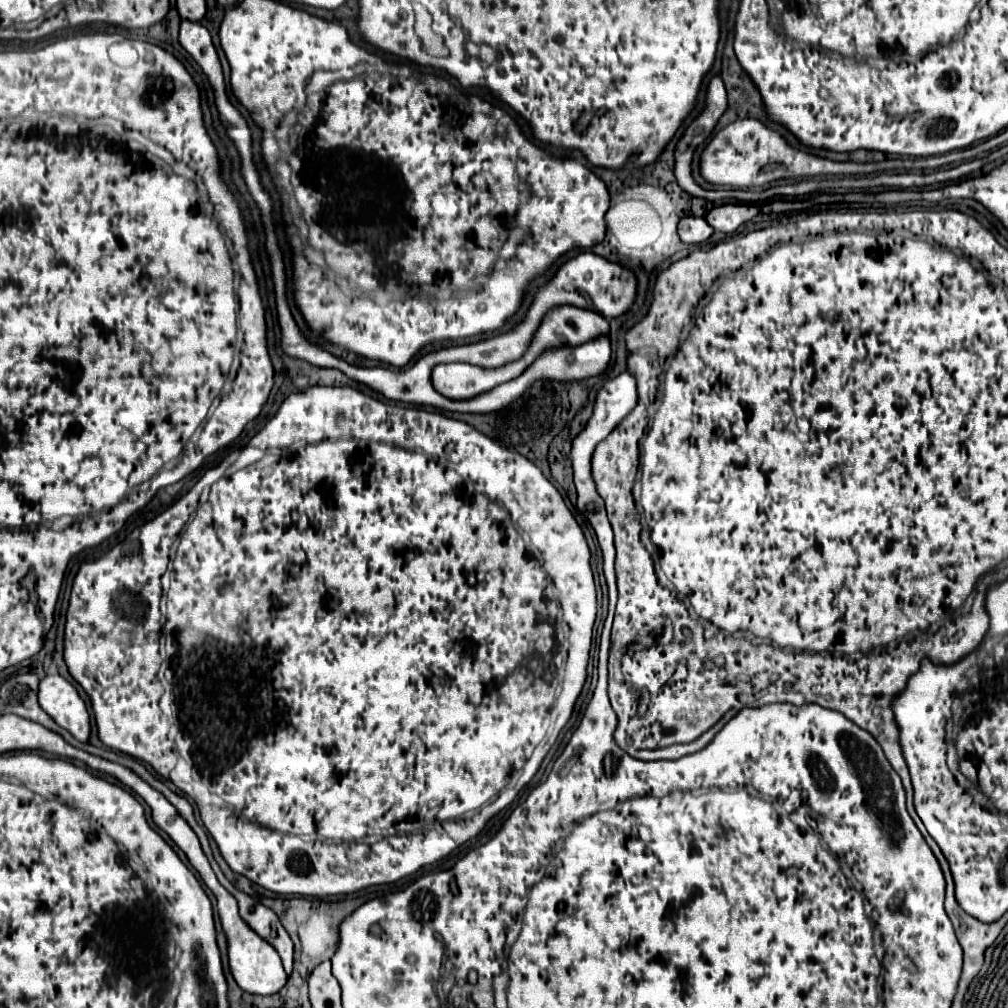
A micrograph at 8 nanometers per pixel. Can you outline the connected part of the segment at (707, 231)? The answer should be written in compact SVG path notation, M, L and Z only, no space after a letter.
M685 217L679 223L679 237L683 243L703 243L713 235L713 227L701 217Z

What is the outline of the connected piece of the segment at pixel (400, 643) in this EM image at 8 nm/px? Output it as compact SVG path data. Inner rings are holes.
M309 387L309 389L305 389L305 391L301 391L301 393L293 393L293 395L289 395L289 397L287 397L287 399L285 399L285 401L283 401L283 403L281 403L281 407L279 407L279 411L277 411L277 415L275 415L275 417L273 417L273 419L271 419L271 421L269 421L269 423L267 423L267 425L265 425L265 427L263 427L263 429L261 429L261 431L259 431L259 433L257 433L257 435L255 435L255 437L253 437L253 439L251 439L251 441L249 441L249 443L248 443L248 444L247 444L247 445L246 445L246 446L245 446L245 447L243 447L243 448L241 448L241 449L239 449L239 450L233 450L233 451L232 451L232 452L230 452L230 453L229 453L229 454L228 454L228 455L227 455L227 456L226 456L226 457L225 457L225 458L224 458L224 459L223 459L223 460L222 460L222 461L221 461L221 462L220 462L220 463L219 463L219 464L218 464L218 465L217 465L217 467L213 467L213 469L209 469L209 471L207 471L207 473L205 473L205 477L203 477L203 479L201 479L201 481L199 481L199 483L197 483L197 485L195 485L195 487L193 487L193 489L191 489L191 491L189 491L189 493L186 493L186 494L185 494L185 495L183 495L183 496L182 496L182 497L180 497L180 499L179 499L179 501L177 501L177 503L173 503L173 505L171 505L171 507L169 507L169 509L167 509L167 511L163 511L163 513L161 513L161 515L157 515L157 517L155 517L155 519L151 519L151 521L149 521L149 523L145 523L145 525L143 525L143 527L141 527L141 529L135 529L135 531L133 531L133 533L129 533L129 535L127 535L127 539L125 539L125 541L123 541L123 543L119 543L119 545L115 545L115 547L113 547L113 549L109 549L109 551L107 551L107 553L103 553L103 555L101 555L101 557L99 557L99 559L95 559L95 561L87 561L87 563L83 563L83 565L81 565L81 567L79 567L79 571L77 571L77 575L75 575L75 581L73 581L73 587L71 587L71 597L69 597L69 609L67 609L67 623L65 623L65 649L63 649L63 659L65 659L65 665L67 665L67 669L69 669L69 673L71 673L71 677L73 677L73 679L75 679L75 681L77 681L77 683L79 683L79 685L81 685L81 687L83 687L83 691L85 691L85 693L87 693L87 695L89 695L89 699L91 699L91 707L93 707L93 713L95 713L95 723L97 723L97 735L99 735L99 739L101 739L101 741L103 741L103 743L105 743L105 745L107 745L107 747L111 747L111 749L115 749L115 751L121 751L121 753L127 753L127 755L131 755L131 757L135 757L135 759L141 759L141 761L145 761L145 763L149 763L149 765L151 765L151 767L153 767L153 769L155 769L155 771L157 771L157 773L159 773L159 775L161 775L161 777L165 777L165 779L169 779L169 780L170 780L170 781L171 781L171 782L172 782L172 783L173 783L173 784L174 784L174 785L175 785L175 786L176 786L176 788L178 788L178 789L179 789L179 790L181 790L181 791L182 791L182 792L184 792L184 793L186 793L186 794L187 794L187 795L188 795L188 797L191 797L191 798L192 798L192 799L193 799L193 800L194 800L194 802L195 802L195 804L196 804L196 805L197 805L197 808L198 808L198 810L199 810L199 813L200 813L200 816L201 816L201 821L203 821L203 825L204 825L204 827L205 827L205 828L206 828L206 830L207 830L207 831L209 831L209 835L211 835L211 837L213 837L213 839L215 839L215 843L217 843L217 847L219 847L219 851L221 851L221 855L223 855L223 859L225 859L225 861L227 861L227 865L229 865L229 867L231 867L231 871L235 871L235 873L239 873L239 875L243 875L243 877L247 877L247 879L249 879L249 881L253 881L253 883L257 883L257 885L259 885L259 887L263 887L263 889L267 889L267 891L273 891L273 893L277 893L277 895L303 895L303 897L331 897L331 895L347 895L347 893L355 893L355 891L359 891L359 889L365 889L365 887L371 887L371 885L383 885L383 883L395 883L395 881L399 881L399 879L403 879L403 877L407 877L407 875L411 875L411 873L415 873L415 871L417 871L417 869L421 869L421 867L425 867L425 865L429 865L429 863L435 863L435 861L439 861L439 859L443 859L443 857L447 857L447 855L449 855L449 853L451 853L451 851L453 851L453 849L457 849L457 847L459 847L459 845L463 845L463 843L465 843L465 841L469 841L469 839L471 839L471 837L475 837L475 835L477 835L477 833L479 833L479 831L481 831L481 829L483 829L483 827L485 827L485 823L487 823L487 821L489 821L489 819L491 819L491 817L493 817L493 815L497 815L497 813L499 813L499 811L501 811L501 809L503 809L503 807L507 807L507 805L511 805L511 804L512 804L512 803L513 803L513 802L514 802L514 800L515 800L515 799L516 799L516 797L517 797L517 795L518 795L518 793L519 793L519 792L520 792L520 791L521 791L521 790L522 790L522 789L523 789L523 788L524 788L524 787L525 787L525 786L526 786L526 785L527 785L527 784L528 784L528 783L529 783L529 782L530 782L530 781L531 781L531 779L532 779L532 778L533 778L533 777L534 777L534 775L535 775L535 774L536 774L536 773L537 773L537 771L538 771L538 769L539 769L539 768L540 768L540 765L541 765L541 763L542 763L542 761L543 761L543 759L544 759L544 758L545 758L545 756L546 756L546 755L547 755L547 753L548 753L548 752L549 752L549 750L550 750L550 748L551 748L551 747L552 747L552 745L553 745L553 744L554 744L554 743L555 743L555 741L556 741L556 740L557 740L557 738L558 738L558 734L559 734L559 733L560 733L560 731L561 731L561 729L563 729L563 725L566 725L566 723L567 723L567 722L568 722L568 721L569 721L569 717L571 717L571 714L572 714L572 713L573 713L573 708L574 708L574 705L575 705L575 702L576 702L576 700L577 700L577 698L578 698L578 696L579 696L579 695L580 695L580 693L581 693L581 690L582 690L582 689L583 689L583 685L584 685L584 683L585 683L585 680L586 680L586 678L587 678L587 666L588 666L588 661L589 661L589 652L590 652L590 648L591 648L591 642L592 642L592 630L593 630L593 626L594 626L594 623L595 623L595 619L596 619L596 614L597 614L597 598L596 598L596 587L595 587L595 583L593 583L593 573L591 573L591 551L589 551L589 547L587 547L587 541L585 541L585 535L583 535L583 531L581 531L581 527L579 527L579 523L577 523L577 519L575 519L575 517L573 517L573 513L571 513L571 509L569 509L569 507L567 507L567 505L565 505L565 501L563 501L563 497L561 497L561 493L559 493L559 491L557 491L557 489L555 489L555 487L553 487L553 485L551 485L551 483L549 483L549 481L547 481L547 479L545 479L545 475L543 475L543 473L541 473L541 469L539 469L539 467L537 467L537 465L535 465L535 463L531 463L531 461L529 461L529 459L527 459L527 457L523 457L523 455L519 455L519 453L515 453L515 451L511 451L511 449L505 449L505 447L501 447L501 445L499 445L499 443L495 443L495 441L493 441L493 439L489 439L489 437L487 437L487 435L483 435L483 433L479 433L479 431L477 431L477 429L475 429L475 427L471 427L471 425L467 425L467 423L463 423L463 421L457 421L457 419L451 419L451 417L445 417L445 414L443 414L443 413L441 413L441 412L438 412L438 411L423 411L423 409L411 409L411 407L397 407L397 405L385 405L385 403L381 403L381 401L377 401L377 399L373 399L373 397L369 397L369 395L365 395L365 393L361 393L361 391L357 391L357 389L351 389L351 387ZM183 527L185 527L185 531L183 531L183 535L181 535L181 543L179 543L179 547L177 547L177 557L175 557L175 561L173 561L173 579L171 579L171 591L167 591L167 609L165 609L165 631L167 631L167 633L169 633L169 635L171 635L171 637L173 637L173 641L175 641L175 643L177 643L177 645L175 645L175 651L173 651L173 653L171 653L171 659L169 659L169 671L171 671L171 693L173 693L173 703L175 703L175 707L177 707L177 723L175 723L175 725L177 725L177 727L171 727L171 725L169 725L169 720L170 720L170 718L171 718L171 717L172 717L172 716L165 716L165 715L163 715L163 713L161 713L161 709L159 709L159 699L161 699L161 695L163 695L163 685L161 685L161 683L159 683L159 679L157 679L157 671L159 671L159 665L161 665L161 657L159 657L159 638L160 638L160 637L161 637L161 635L162 635L162 631L161 631L161 628L162 628L162 625L161 625L161 623L160 623L160 619L161 619L161 609L159 609L159 599L161 599L161 575L163 575L163 573L165 573L165 569L167 569L167 555L169 555L169 549L171 549L171 545L173 545L173 541L175 541L175 539L177 539L177 535L179 535L179 533L181 533L181 529L183 529ZM561 618L563 618L563 619L565 619L565 623L567 623L567 625L569 625L569 629L571 629L571 649L569 649L569 650L568 650L568 651L569 651L569 657L568 657L568 652L566 652L566 650L565 650L565 646L561 646L561 645L559 645L559 647L558 647L558 649L556 649L556 652L555 652L555 651L554 651L554 656L553 656L553 643L555 643L555 638L557 638L557 639L558 639L558 640L559 640L559 639L560 639L560 638L563 638L563 637L565 637L565 636L566 636L566 635L567 635L567 640L568 640L568 642L569 642L569 639L568 639L568 636L569 636L569 632L568 632L568 634L567 634L567 633L566 633L566 631L565 631L565 628L564 628L564 630L563 630L563 631L562 631L562 632L561 632L561 628L560 628L560 630L559 630L559 628L558 628L558 626L564 626L564 623L563 623L563 621L562 621L562 622L561 622L561 625L560 625L560 620L561 620ZM179 733L183 733L183 737L187 737L187 739L191 739L191 755L189 755L189 754L188 754L188 755L187 755L187 756L184 756L184 757L182 757L182 756L180 756L180 755L179 755L179 754L178 754L178 753L177 753L177 751L176 751L176 748L175 748L175 738L176 738L176 736L177 736L177 735L178 735L178 734L179 734ZM469 811L477 811L477 813L475 813L475 815L473 815L473 817L469 817L469 819L467 819L467 817L465 817L465 819L463 819L463 815L465 815L465 813L469 813Z

